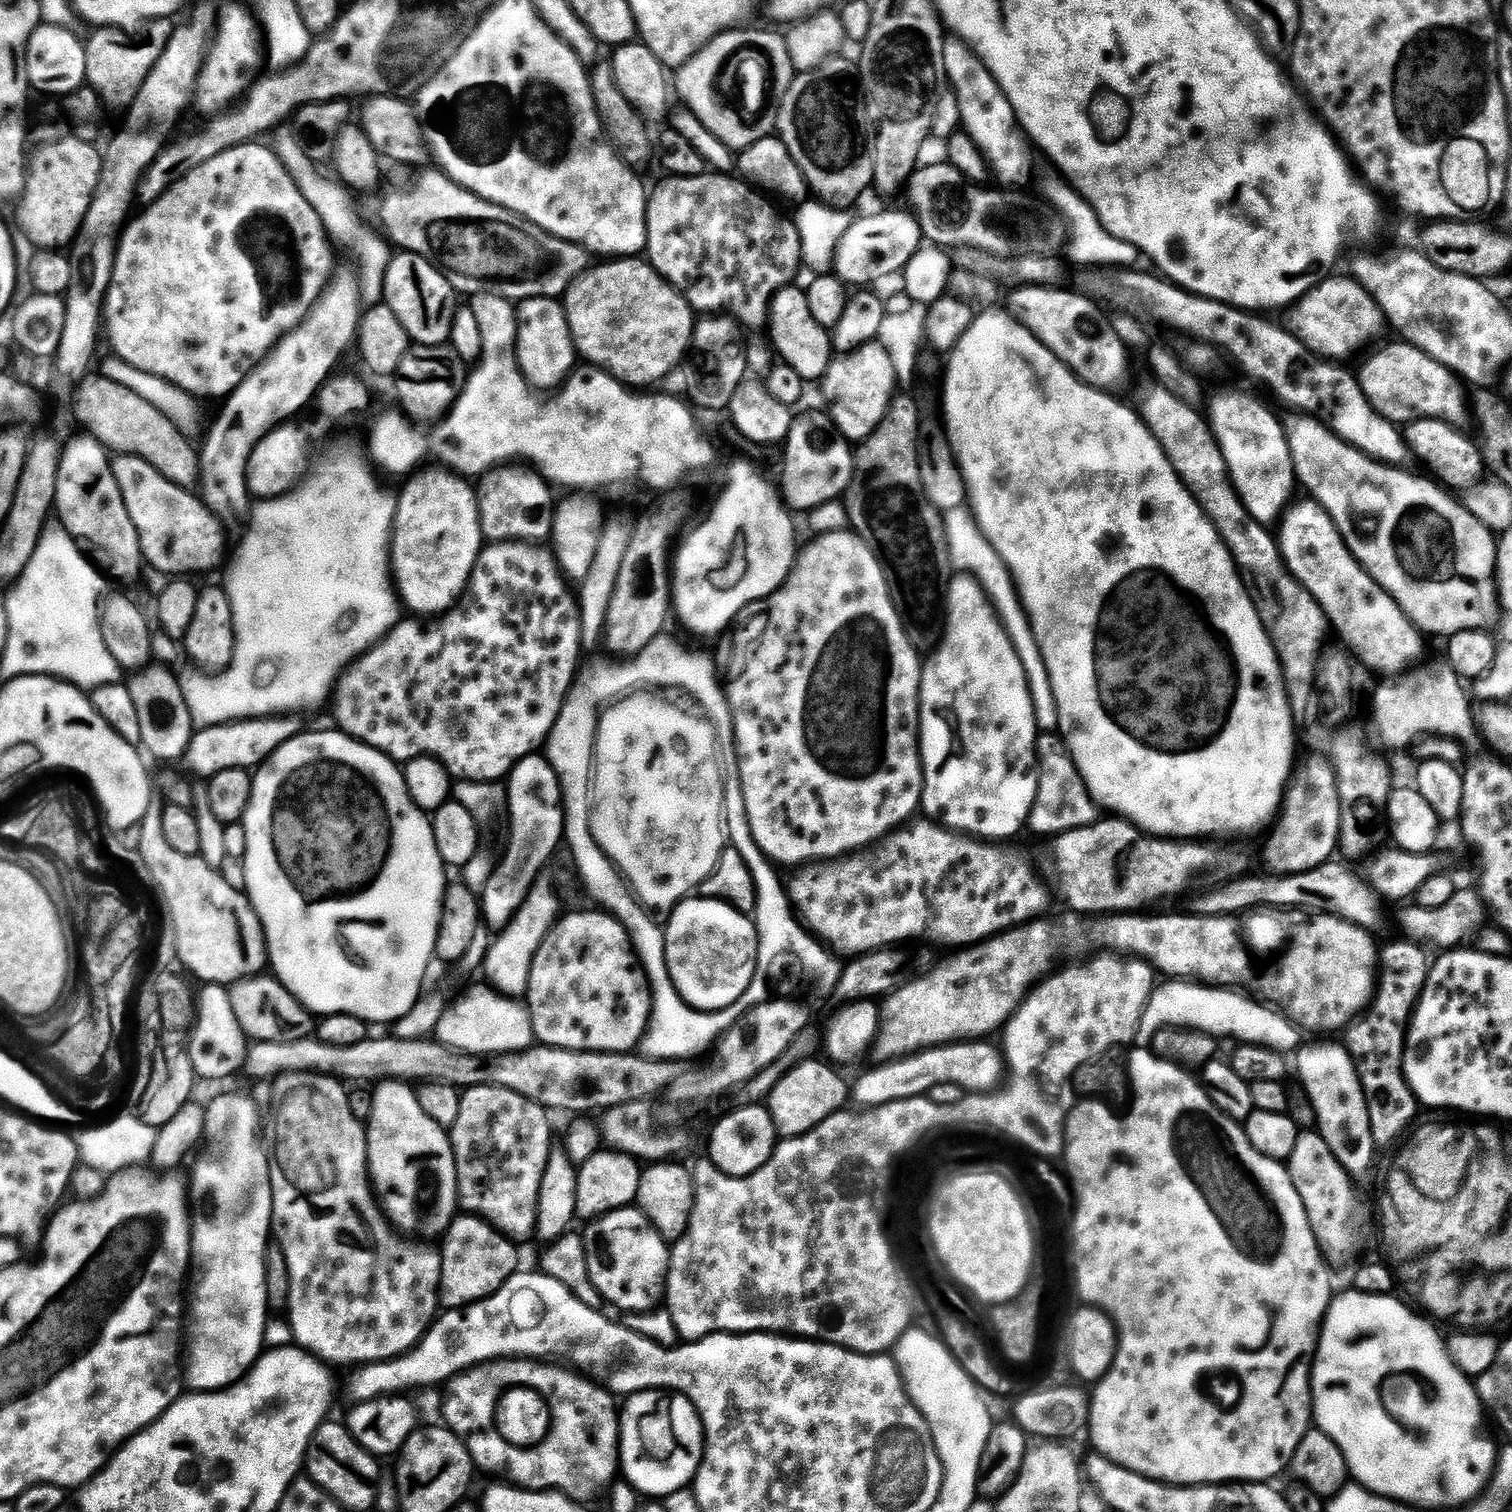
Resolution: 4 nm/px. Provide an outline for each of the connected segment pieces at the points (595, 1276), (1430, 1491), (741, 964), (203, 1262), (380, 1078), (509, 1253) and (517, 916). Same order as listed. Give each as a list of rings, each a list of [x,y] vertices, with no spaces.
[[[635,1206],[619,1208],[605,1216],[597,1216],[587,1225],[588,1228],[582,1232],[584,1241],[584,1254],[582,1257],[582,1268],[588,1271],[588,1280],[596,1287],[596,1292],[604,1300],[609,1300],[616,1308],[621,1308],[624,1314],[644,1314],[649,1311],[652,1304],[652,1295],[661,1291],[666,1280],[668,1271],[668,1258],[670,1255],[669,1245],[664,1237],[660,1236],[652,1224],[647,1220]]]
[[[1349,1290],[1335,1297],[1328,1306],[1318,1332],[1318,1343],[1314,1349],[1314,1359],[1310,1364],[1310,1385],[1312,1391],[1312,1414],[1314,1424],[1319,1431],[1327,1434],[1329,1439],[1336,1444],[1345,1463],[1348,1464],[1349,1473],[1355,1474],[1355,1483],[1387,1500],[1399,1500],[1401,1504],[1410,1504],[1413,1509],[1420,1508],[1456,1508],[1467,1506],[1483,1493],[1497,1463],[1495,1455],[1488,1456],[1488,1444],[1480,1437],[1480,1414],[1482,1405],[1476,1394],[1476,1389],[1470,1383],[1469,1377],[1456,1369],[1456,1365],[1448,1359],[1442,1336],[1431,1328],[1423,1315],[1417,1314],[1411,1307],[1407,1308],[1400,1300],[1395,1300],[1395,1295],[1371,1296],[1365,1292]]]
[[[712,896],[696,897],[687,897],[669,913],[666,928],[662,930],[662,959],[673,986],[690,1000],[691,1007],[715,1013],[734,1004],[753,983],[756,925],[751,917],[740,913],[726,901]]]
[[[224,1092],[212,1101],[207,1101],[204,1109],[204,1133],[200,1157],[192,1164],[192,1173],[188,1176],[188,1196],[192,1199],[192,1232],[190,1228],[190,1295],[186,1300],[186,1359],[182,1364],[182,1376],[193,1393],[219,1392],[221,1388],[230,1388],[248,1375],[253,1364],[260,1359],[264,1344],[264,1323],[268,1320],[270,1303],[266,1292],[266,1276],[272,1227],[272,1188],[268,1185],[269,1153],[260,1145],[260,1117],[262,1112],[257,1108],[251,1095],[240,1092]]]
[[[394,1034],[380,1036],[377,1040],[369,1038],[354,1046],[330,1046],[315,1038],[300,1039],[261,1040],[253,1043],[243,1057],[242,1068],[252,1075],[253,1081],[273,1081],[288,1072],[315,1072],[318,1076],[331,1076],[337,1082],[353,1080],[356,1086],[402,1080],[423,1082],[425,1085],[448,1084],[457,1090],[467,1090],[479,1084],[495,1084],[498,1088],[514,1090],[514,1094],[520,1094],[520,1088],[530,1090],[532,1094],[532,1084],[550,1084],[550,1048],[547,1046],[533,1046],[523,1052],[479,1058],[452,1051],[430,1038],[399,1040]]]
[[[471,1214],[457,1215],[444,1233],[438,1251],[441,1262],[440,1303],[448,1310],[466,1308],[494,1295],[520,1268],[519,1247],[503,1232]]]
[[[546,874],[538,876],[527,893],[526,898],[514,914],[511,922],[499,931],[497,938],[490,946],[484,958],[484,972],[487,983],[503,995],[518,998],[528,989],[529,972],[538,946],[546,934],[559,920],[560,900],[553,882]]]

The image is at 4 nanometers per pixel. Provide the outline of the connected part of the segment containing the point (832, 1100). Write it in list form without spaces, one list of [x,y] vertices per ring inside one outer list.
[[[804,1060],[796,1064],[785,1076],[781,1075],[766,1097],[768,1115],[780,1138],[801,1136],[816,1128],[834,1112],[839,1111],[850,1096],[850,1088],[838,1073],[834,1072],[827,1063],[819,1064],[816,1060]]]

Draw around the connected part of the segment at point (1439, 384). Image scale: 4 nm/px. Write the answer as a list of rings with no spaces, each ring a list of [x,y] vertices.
[[[1395,343],[1378,349],[1358,371],[1360,388],[1368,403],[1393,422],[1411,421],[1414,414],[1420,418],[1443,417],[1448,408],[1448,395],[1452,392],[1453,373],[1413,344]]]

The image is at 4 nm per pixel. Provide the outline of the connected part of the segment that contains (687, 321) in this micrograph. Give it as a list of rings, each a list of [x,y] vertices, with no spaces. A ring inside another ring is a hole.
[[[612,258],[600,265],[589,267],[587,272],[568,287],[562,297],[570,334],[577,353],[589,365],[610,373],[625,386],[644,390],[647,384],[664,380],[679,369],[692,347],[694,313],[686,298],[673,284],[667,284],[644,258]]]

